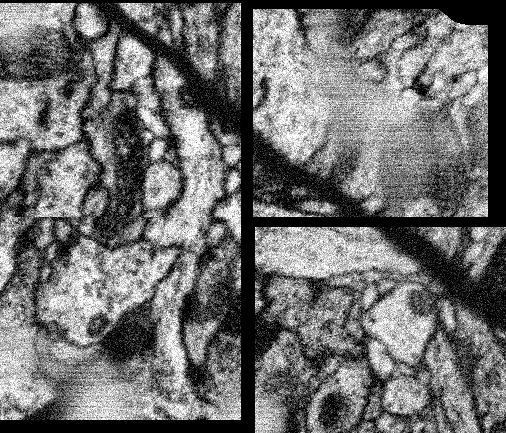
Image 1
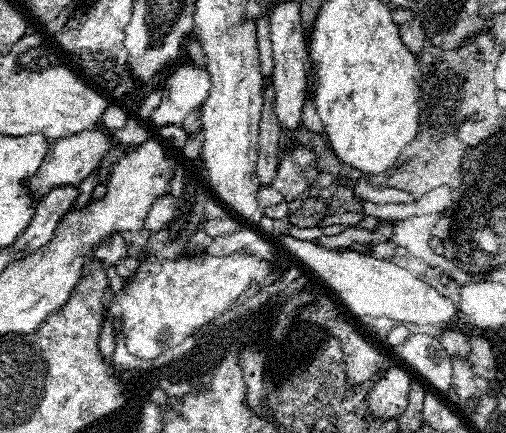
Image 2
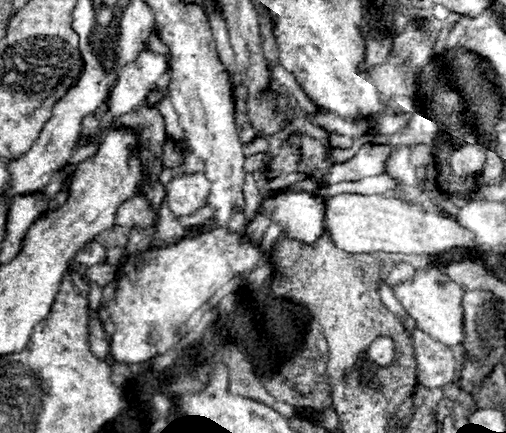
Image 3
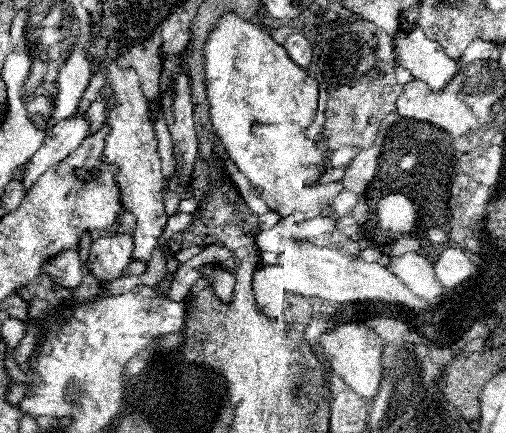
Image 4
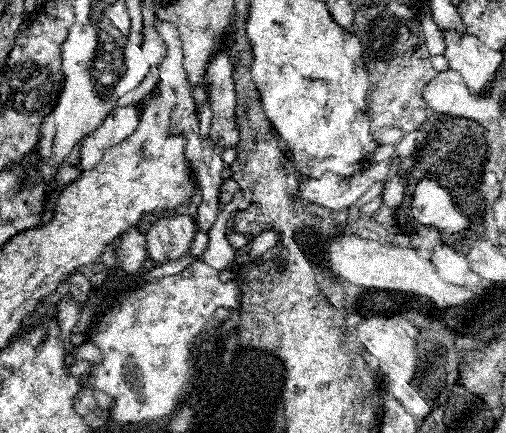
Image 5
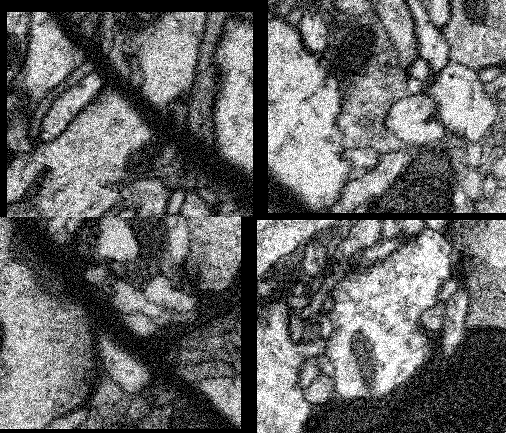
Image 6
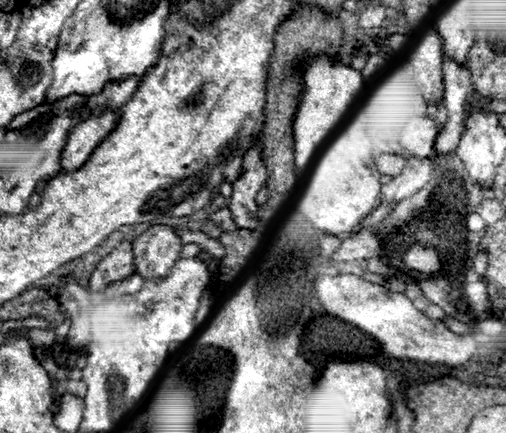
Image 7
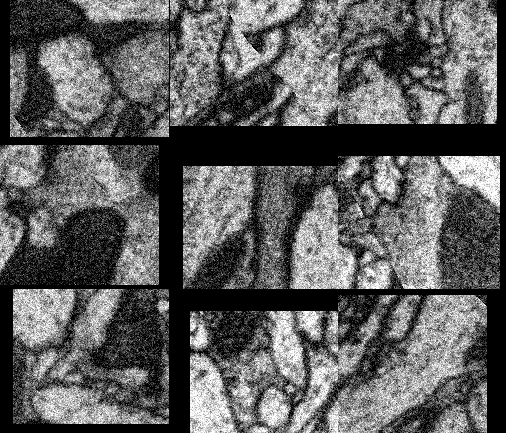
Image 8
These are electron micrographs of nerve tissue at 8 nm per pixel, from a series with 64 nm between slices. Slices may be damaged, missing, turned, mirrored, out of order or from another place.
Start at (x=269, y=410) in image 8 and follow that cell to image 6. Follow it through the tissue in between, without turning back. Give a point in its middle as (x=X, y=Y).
(x=414, y=118)

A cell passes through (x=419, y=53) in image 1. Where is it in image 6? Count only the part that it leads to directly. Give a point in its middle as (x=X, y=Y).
(x=463, y=106)

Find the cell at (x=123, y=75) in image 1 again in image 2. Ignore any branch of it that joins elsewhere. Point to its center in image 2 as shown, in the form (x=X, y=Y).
(x=189, y=87)

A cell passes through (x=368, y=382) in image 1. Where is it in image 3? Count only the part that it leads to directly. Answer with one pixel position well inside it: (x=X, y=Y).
(x=381, y=352)

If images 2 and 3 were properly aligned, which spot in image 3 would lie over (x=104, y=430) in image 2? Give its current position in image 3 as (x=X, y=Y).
(x=108, y=432)

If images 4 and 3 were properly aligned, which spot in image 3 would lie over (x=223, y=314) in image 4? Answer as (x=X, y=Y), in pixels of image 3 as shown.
(x=305, y=249)

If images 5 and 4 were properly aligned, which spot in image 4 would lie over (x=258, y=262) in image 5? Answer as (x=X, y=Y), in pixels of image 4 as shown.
(x=199, y=281)

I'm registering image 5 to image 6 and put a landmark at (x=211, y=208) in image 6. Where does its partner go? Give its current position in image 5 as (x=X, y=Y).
(x=236, y=251)

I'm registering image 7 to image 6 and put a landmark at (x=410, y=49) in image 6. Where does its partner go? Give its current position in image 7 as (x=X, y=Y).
(x=429, y=68)

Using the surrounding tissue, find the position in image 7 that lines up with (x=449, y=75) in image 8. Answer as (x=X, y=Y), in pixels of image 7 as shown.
(x=96, y=381)

